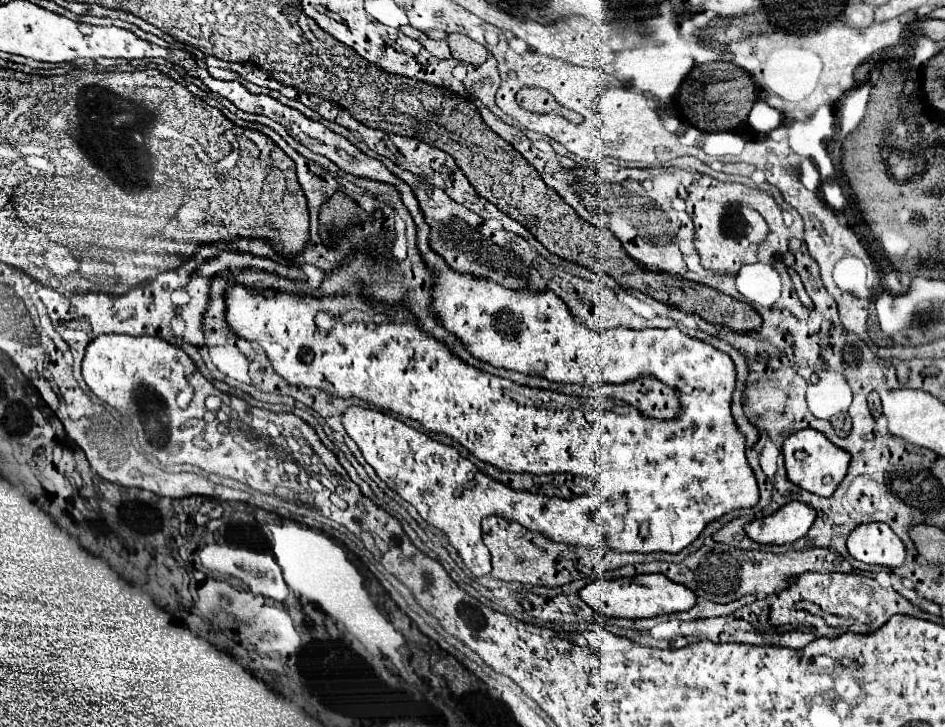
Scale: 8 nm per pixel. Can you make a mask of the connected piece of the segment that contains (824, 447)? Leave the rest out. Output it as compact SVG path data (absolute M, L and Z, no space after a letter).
M810 428L790 434L782 446L782 454L786 460L786 472L790 482L818 496L834 494L850 466L850 454L846 450L836 448L836 444L832 444L824 434Z

